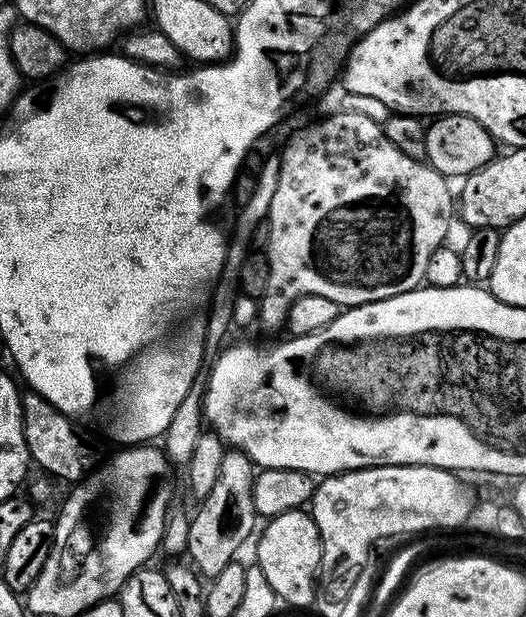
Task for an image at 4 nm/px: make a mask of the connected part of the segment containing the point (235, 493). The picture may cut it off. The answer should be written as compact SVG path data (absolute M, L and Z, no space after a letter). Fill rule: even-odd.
M239 449L225 450L222 469L218 469L218 481L214 481L214 489L210 489L210 493L203 496L201 503L204 504L188 527L188 551L196 562L195 570L201 576L217 576L231 564L228 562L235 557L236 550L248 538L253 538L257 530L258 516L254 509L252 483L256 480L257 474L258 468L248 454Z

